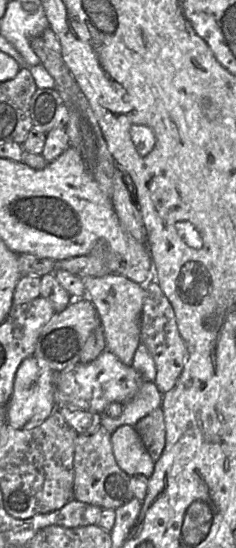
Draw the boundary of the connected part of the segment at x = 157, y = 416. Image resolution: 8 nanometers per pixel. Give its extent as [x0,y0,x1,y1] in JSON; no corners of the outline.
[134,407,166,462]

